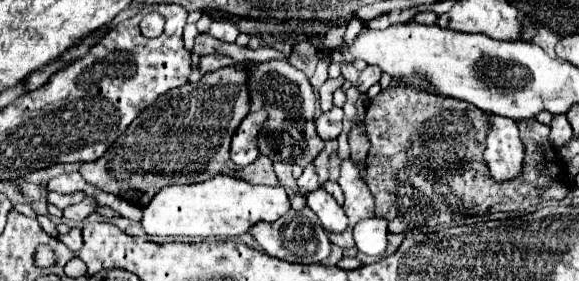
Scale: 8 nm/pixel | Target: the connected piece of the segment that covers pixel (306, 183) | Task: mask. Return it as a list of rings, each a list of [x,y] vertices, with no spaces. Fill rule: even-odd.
[[[313,163],[303,169],[303,173],[297,179],[297,183],[299,183],[299,191],[303,191],[303,193],[309,193],[309,191],[313,191],[313,189],[319,187],[319,181],[315,177],[315,165]]]

